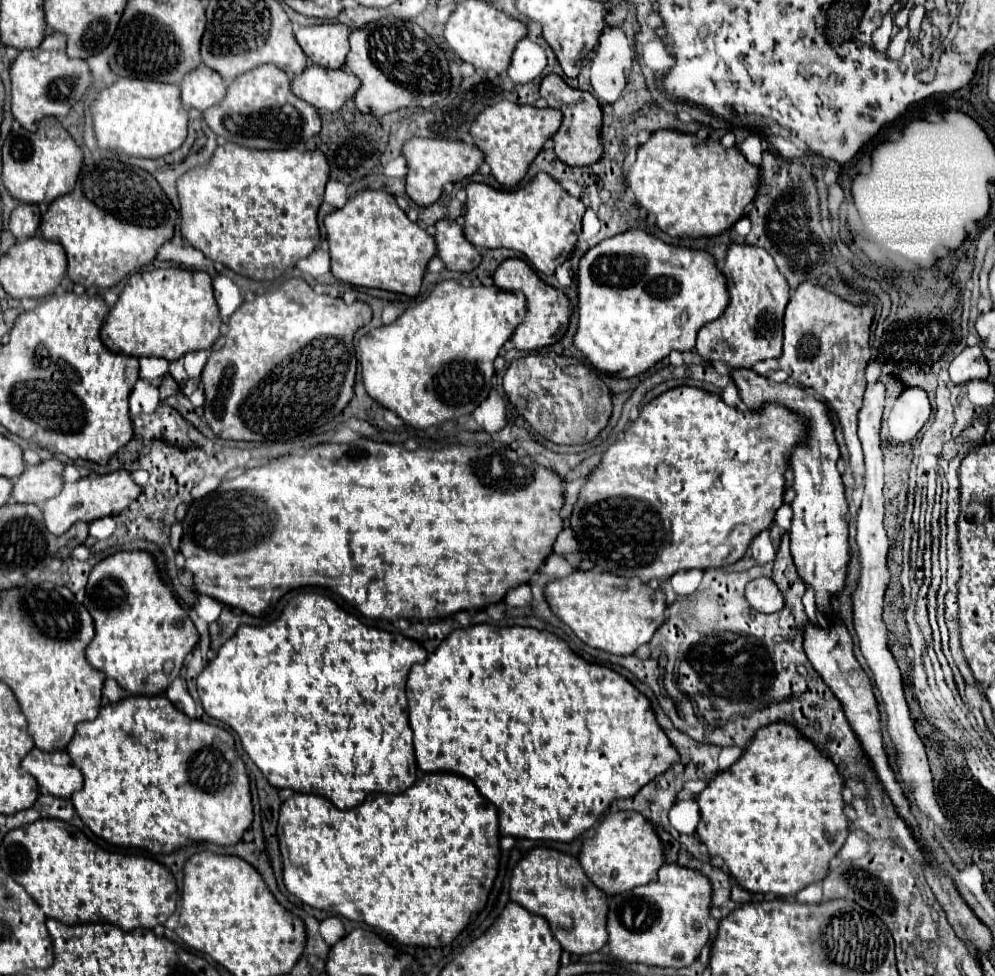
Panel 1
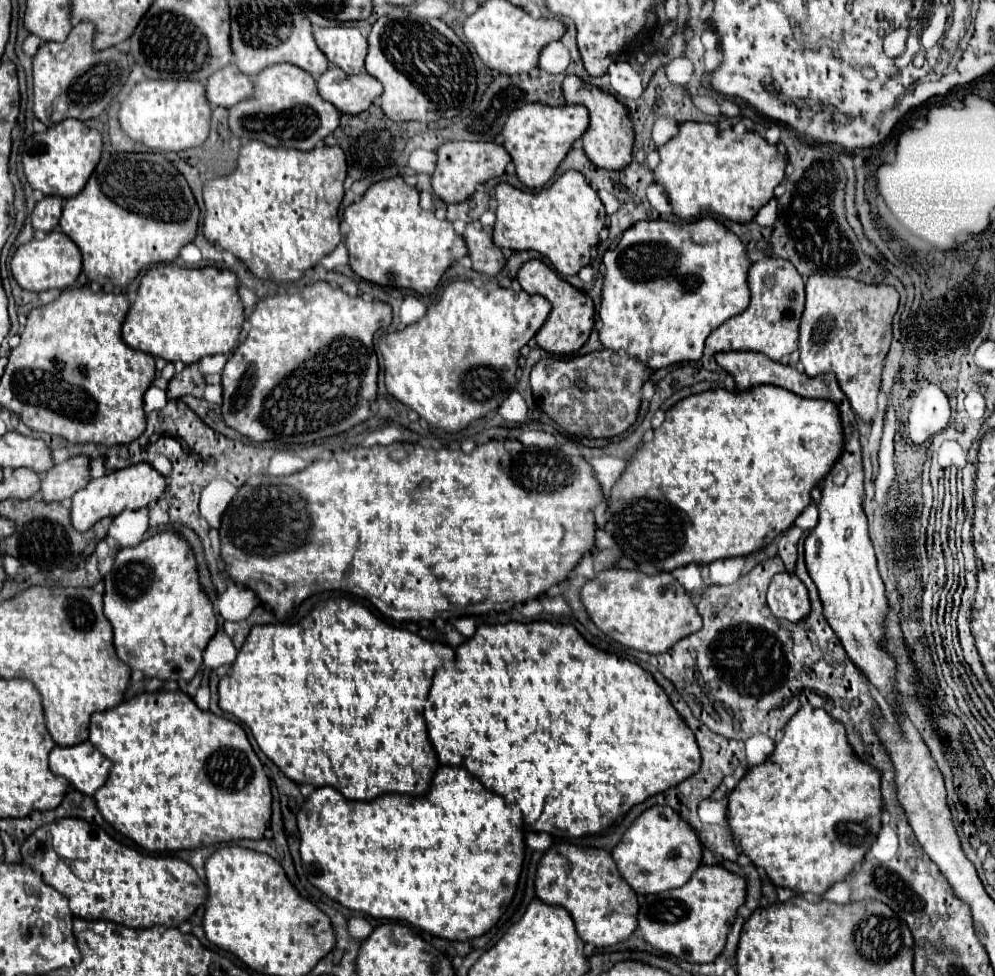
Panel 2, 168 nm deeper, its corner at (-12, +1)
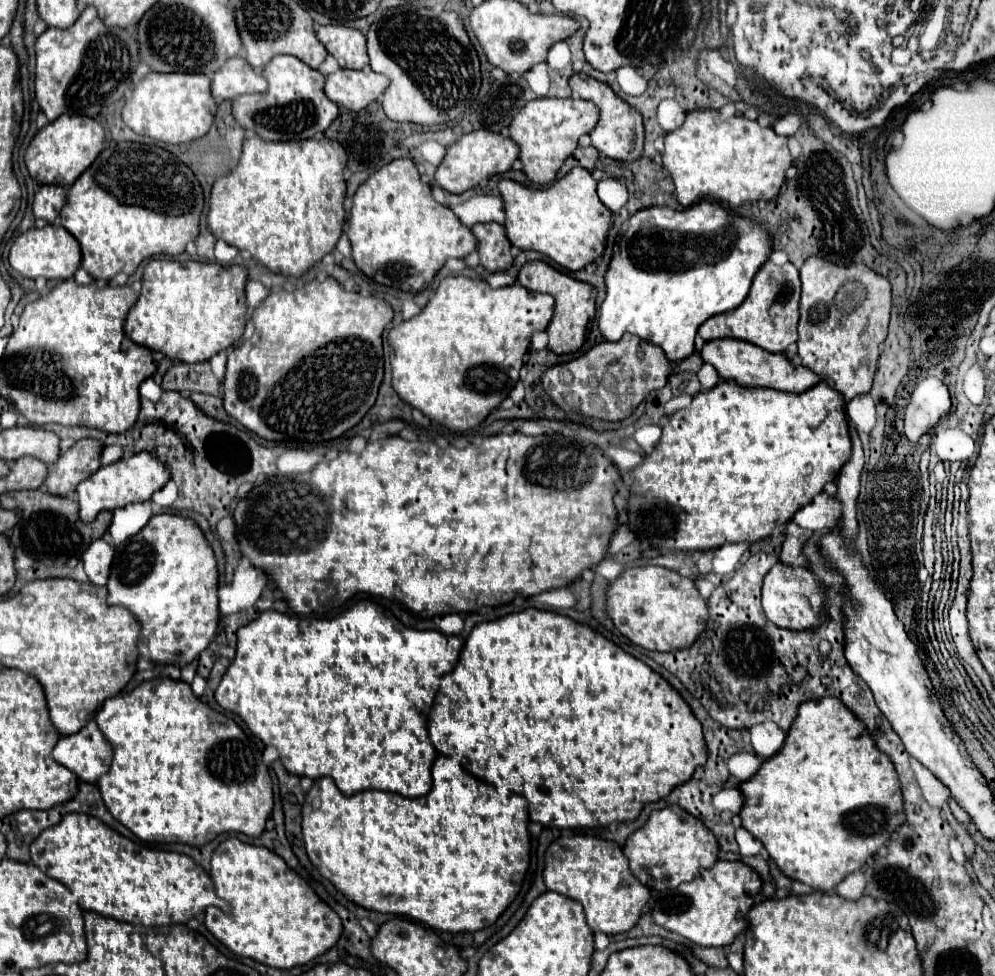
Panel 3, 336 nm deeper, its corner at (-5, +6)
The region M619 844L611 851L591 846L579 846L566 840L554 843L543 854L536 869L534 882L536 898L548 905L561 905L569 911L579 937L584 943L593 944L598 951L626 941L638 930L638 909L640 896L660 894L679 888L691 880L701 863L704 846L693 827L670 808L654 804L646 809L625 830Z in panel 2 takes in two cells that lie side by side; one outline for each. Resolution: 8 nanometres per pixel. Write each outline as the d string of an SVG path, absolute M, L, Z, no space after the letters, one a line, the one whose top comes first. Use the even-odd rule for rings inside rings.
M654 804L625 830L611 851L618 873L641 897L679 888L691 880L701 863L704 846L693 827L670 808Z
M566 840L554 843L543 854L536 869L534 882L536 898L548 905L561 905L569 911L579 937L584 943L593 944L598 951L626 941L632 933L638 930L638 909L640 909L640 895L635 893L630 885L618 873L618 867L609 850L591 846L579 846Z

